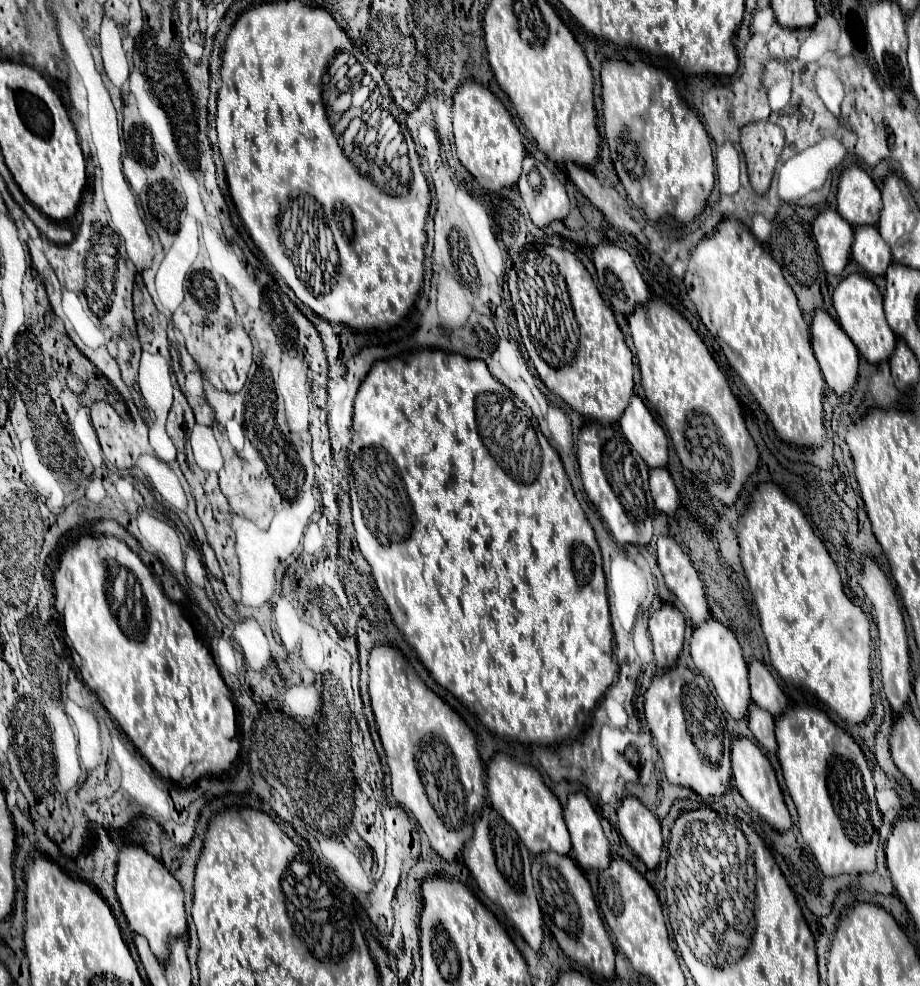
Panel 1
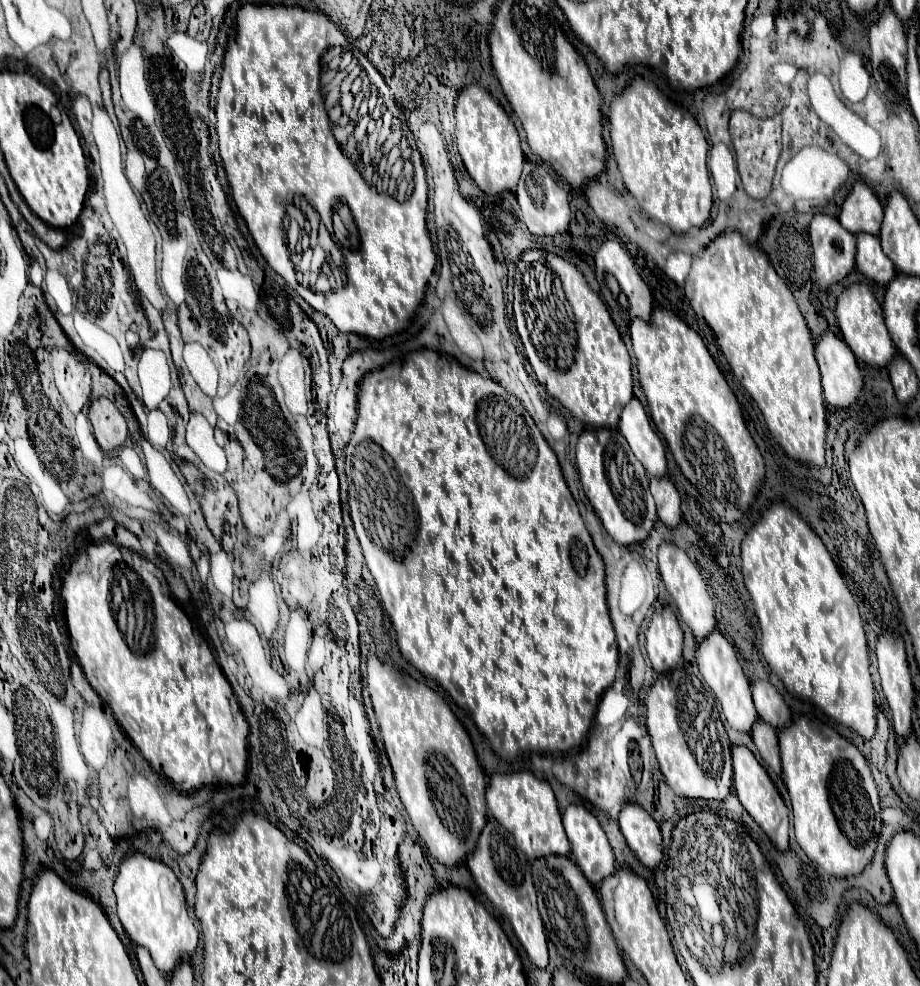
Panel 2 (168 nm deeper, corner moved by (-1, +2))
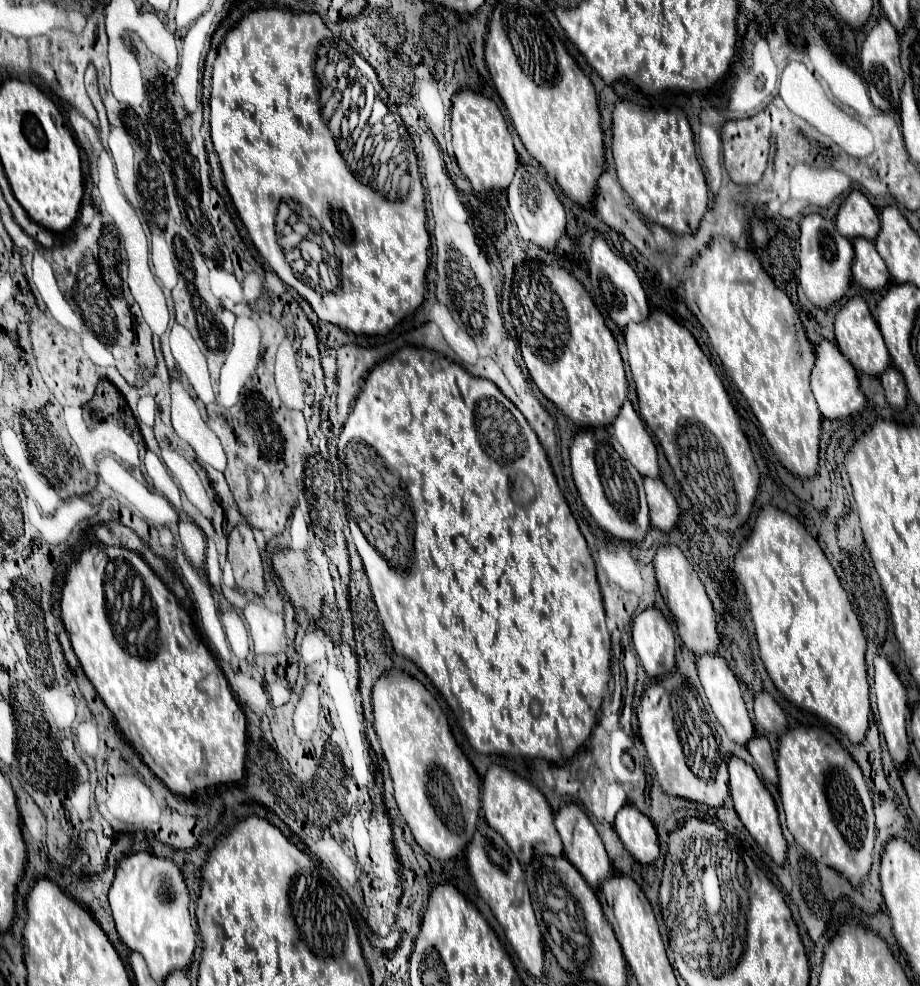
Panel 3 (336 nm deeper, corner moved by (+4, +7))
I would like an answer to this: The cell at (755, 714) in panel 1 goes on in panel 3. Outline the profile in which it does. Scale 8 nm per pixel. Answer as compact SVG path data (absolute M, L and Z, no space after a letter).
M753 736L753 740L749 740L749 744L747 744L747 750L751 752L755 764L759 766L761 778L763 778L765 782L777 784L777 766L775 766L773 750L771 750L767 738L763 738L763 736Z

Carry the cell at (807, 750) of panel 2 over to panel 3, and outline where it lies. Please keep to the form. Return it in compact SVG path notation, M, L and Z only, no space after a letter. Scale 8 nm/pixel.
M797 726L787 730L779 738L779 754L777 754L777 770L779 770L779 792L781 802L787 816L787 828L793 834L795 842L809 852L815 860L833 868L841 876L845 876L853 888L857 888L863 878L871 870L873 858L873 842L877 836L873 802L861 768L855 764L851 754L823 728L815 726Z

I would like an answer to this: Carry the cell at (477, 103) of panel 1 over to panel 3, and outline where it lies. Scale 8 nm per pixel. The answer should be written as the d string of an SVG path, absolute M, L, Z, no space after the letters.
M461 90L453 96L451 106L453 152L461 172L469 178L473 190L505 190L519 164L509 128L497 104L473 90Z

